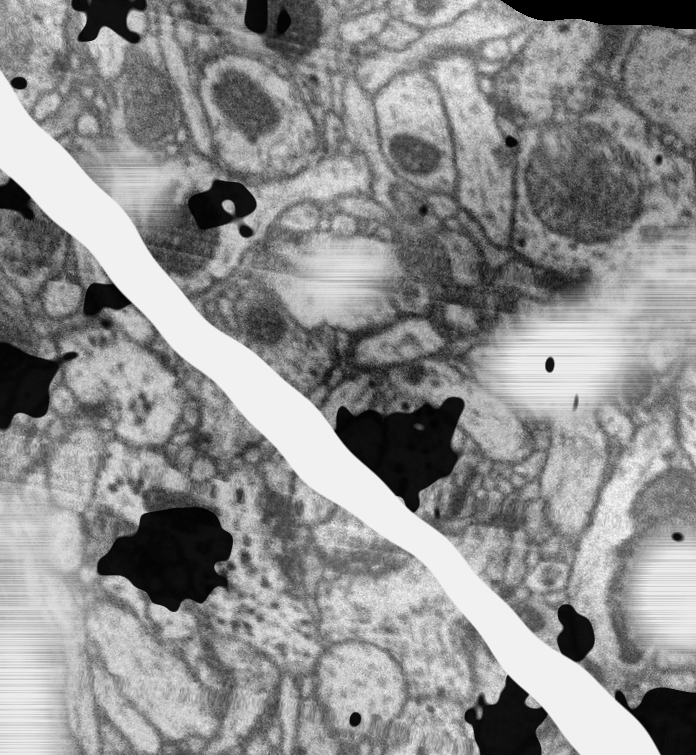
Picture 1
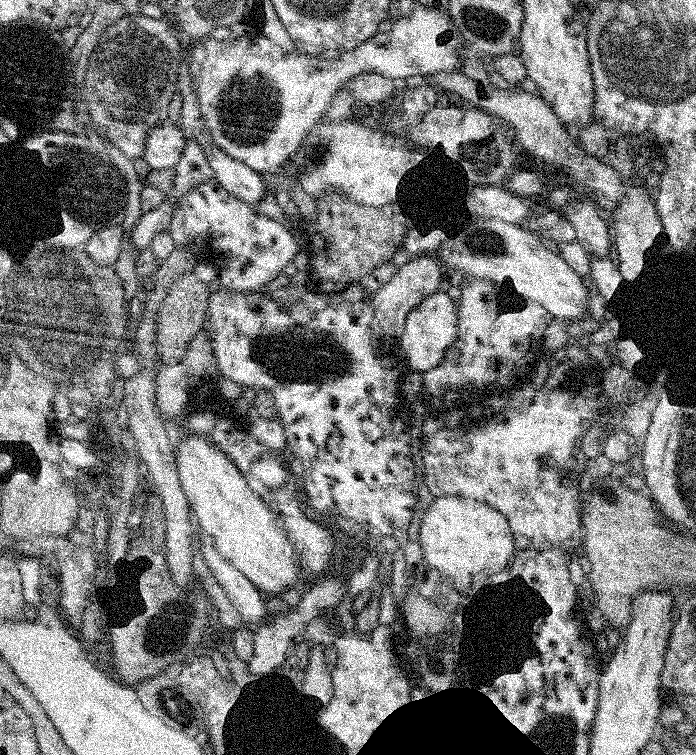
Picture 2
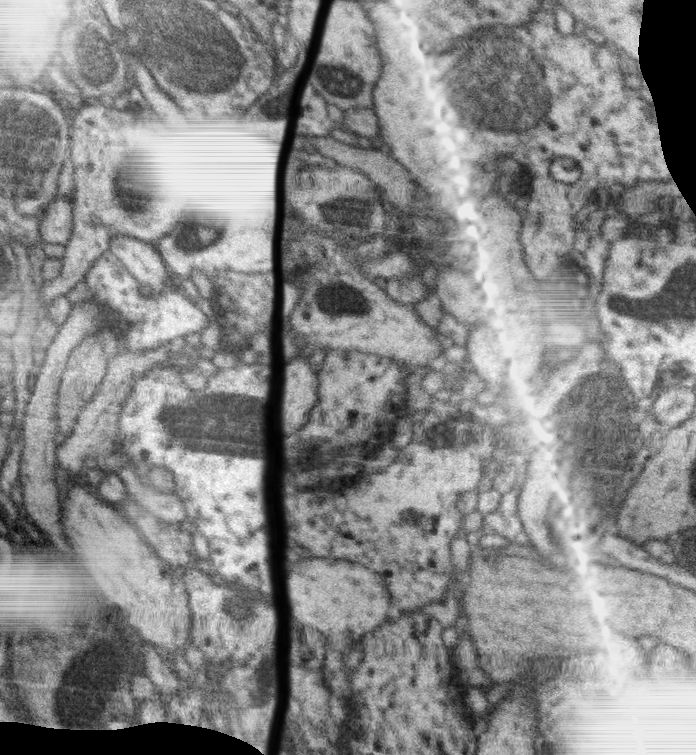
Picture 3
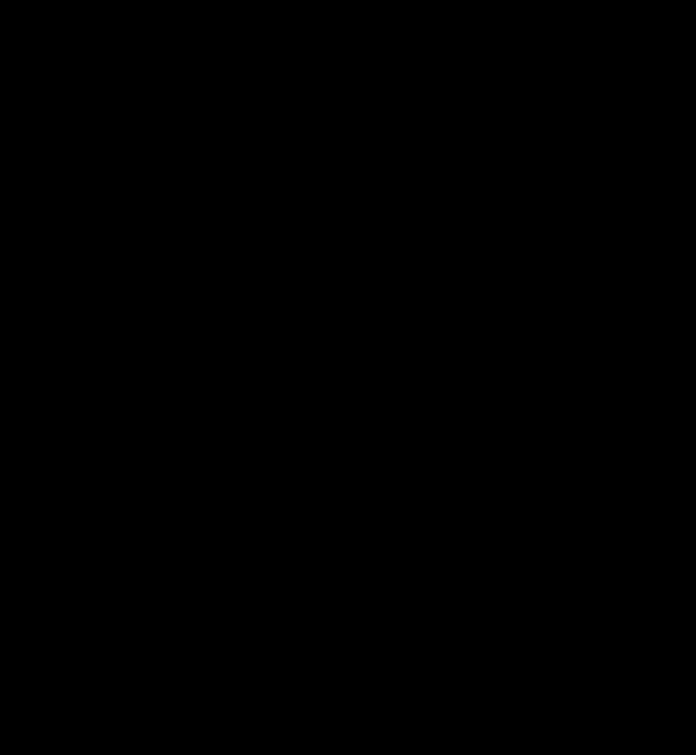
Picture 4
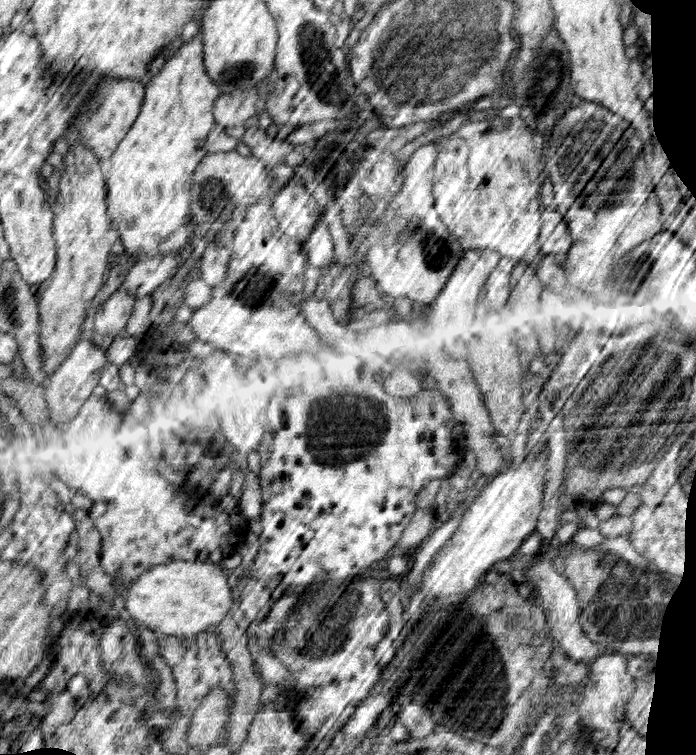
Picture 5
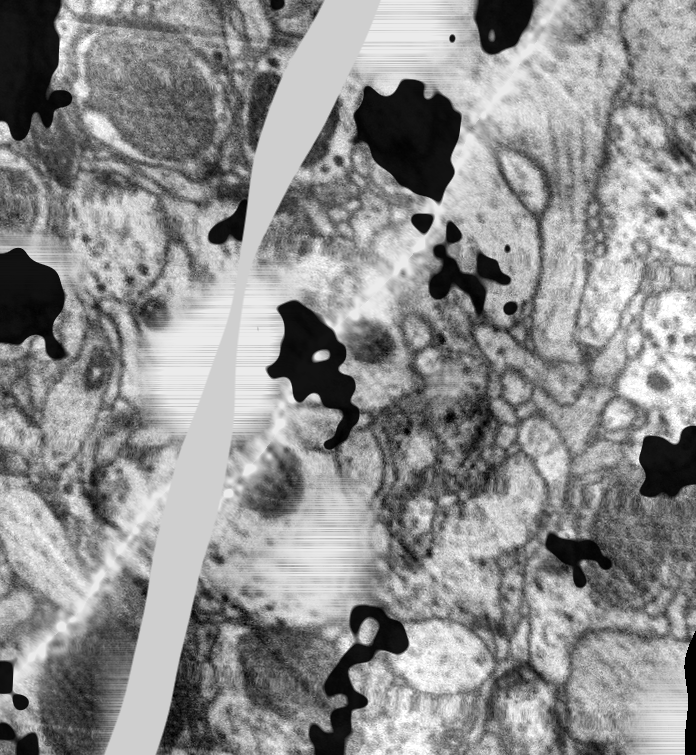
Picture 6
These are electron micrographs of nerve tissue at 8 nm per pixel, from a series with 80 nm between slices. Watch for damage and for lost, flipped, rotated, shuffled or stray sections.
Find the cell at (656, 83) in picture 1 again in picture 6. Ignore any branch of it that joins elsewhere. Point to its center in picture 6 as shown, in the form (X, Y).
(674, 36)

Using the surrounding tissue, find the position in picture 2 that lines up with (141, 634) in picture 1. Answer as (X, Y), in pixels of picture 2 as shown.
(240, 491)

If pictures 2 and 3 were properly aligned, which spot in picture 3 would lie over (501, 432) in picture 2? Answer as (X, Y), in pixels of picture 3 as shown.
(365, 491)

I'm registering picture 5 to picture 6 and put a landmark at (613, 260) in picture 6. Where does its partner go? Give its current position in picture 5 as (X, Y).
(26, 191)

